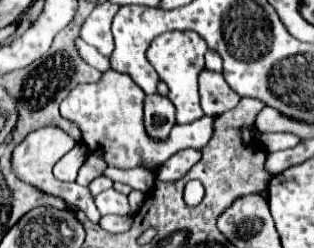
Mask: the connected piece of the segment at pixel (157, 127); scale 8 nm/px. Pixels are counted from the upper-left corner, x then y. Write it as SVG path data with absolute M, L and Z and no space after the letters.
M148 95L144 101L144 127L146 133L156 139L164 141L170 135L170 129L176 125L174 119L174 107L172 103L162 95Z

